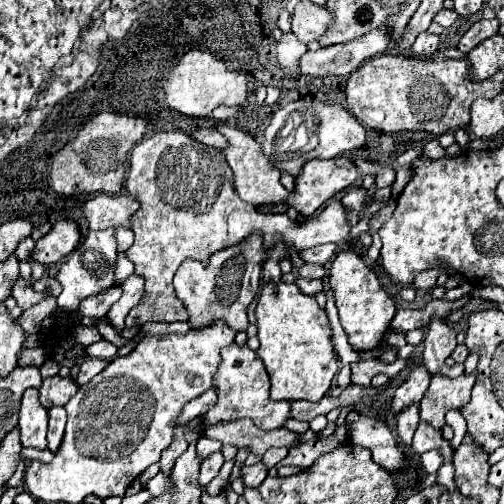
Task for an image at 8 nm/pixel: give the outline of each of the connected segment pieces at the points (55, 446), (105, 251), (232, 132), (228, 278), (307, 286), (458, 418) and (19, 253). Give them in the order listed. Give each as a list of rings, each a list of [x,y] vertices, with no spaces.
[[[51,408],[49,410],[49,434],[47,434],[47,440],[49,440],[49,450],[53,454],[59,452],[61,448],[61,442],[63,442],[63,434],[65,434],[65,422],[67,422],[67,414],[65,414],[65,408]]]
[[[113,230],[87,232],[87,236],[81,240],[81,244],[71,252],[67,262],[57,272],[57,280],[63,288],[61,294],[57,296],[57,306],[63,312],[75,312],[77,304],[83,298],[97,294],[105,288],[111,288],[115,284],[115,264],[117,264],[117,244],[113,238]]]
[[[219,126],[217,128],[223,136],[227,136],[229,140],[229,146],[223,150],[233,174],[235,174],[235,188],[237,188],[237,194],[245,200],[245,202],[251,202],[255,206],[261,206],[261,204],[281,204],[289,198],[289,192],[283,188],[283,184],[279,182],[279,170],[261,154],[261,146],[255,142],[253,136],[249,136],[247,132],[243,130],[237,130],[237,128],[231,128],[231,126]]]
[[[251,234],[243,244],[219,250],[211,256],[209,266],[201,266],[195,260],[185,260],[175,272],[175,292],[189,312],[189,324],[193,330],[201,330],[215,320],[223,320],[231,330],[245,332],[249,326],[247,308],[259,290],[261,266],[267,258],[263,240],[259,234]]]
[[[297,278],[295,282],[297,282],[297,286],[301,288],[303,294],[317,294],[317,292],[323,292],[323,280],[305,280],[305,278]]]
[[[450,410],[446,416],[446,423],[449,424],[454,431],[454,436],[451,440],[451,448],[455,451],[463,441],[466,433],[467,426],[462,414],[457,410]]]
[[[29,238],[29,240],[23,240],[23,242],[19,244],[19,248],[15,250],[15,256],[17,256],[17,260],[19,260],[19,262],[31,262],[31,250],[33,250],[33,246],[35,246],[33,238]]]

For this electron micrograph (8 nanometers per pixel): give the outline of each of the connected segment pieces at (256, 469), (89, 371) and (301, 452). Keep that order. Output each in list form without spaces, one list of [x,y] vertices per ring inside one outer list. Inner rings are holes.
[[[255,464],[255,466],[243,466],[243,482],[245,482],[245,486],[249,486],[249,488],[257,488],[263,480],[265,480],[265,476],[267,476],[267,466],[265,464]]]
[[[89,356],[89,358],[85,358],[81,364],[79,364],[79,376],[75,378],[75,382],[81,386],[81,384],[85,384],[85,382],[89,382],[93,376],[97,376],[103,368],[107,368],[107,360],[101,360],[101,358],[93,358],[93,356]]]
[[[341,426],[329,438],[314,438],[297,447],[291,448],[288,455],[276,465],[277,468],[286,465],[300,466],[303,468],[311,466],[313,460],[321,456],[321,452],[331,452],[337,444],[343,444],[345,442],[343,430],[345,430],[345,426]]]

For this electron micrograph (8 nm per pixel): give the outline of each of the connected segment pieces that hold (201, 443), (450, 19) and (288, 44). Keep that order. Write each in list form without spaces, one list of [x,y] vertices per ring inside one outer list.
[[[201,436],[199,440],[197,440],[197,456],[203,460],[205,456],[211,456],[215,450],[221,450],[221,442],[217,442],[217,440],[209,440],[209,438],[205,438],[205,436]]]
[[[441,8],[441,12],[437,12],[437,16],[433,18],[433,22],[441,24],[443,28],[449,28],[455,20],[457,20],[457,12],[449,10],[449,8]]]
[[[283,34],[283,38],[277,42],[277,60],[281,66],[297,72],[297,60],[307,52],[307,46],[299,42],[293,34]]]

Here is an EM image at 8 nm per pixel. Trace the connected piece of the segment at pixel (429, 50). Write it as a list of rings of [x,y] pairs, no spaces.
[[[423,32],[421,36],[417,36],[417,40],[411,46],[411,50],[413,50],[413,54],[417,58],[429,58],[431,54],[435,54],[437,46],[439,46],[439,36],[433,36],[433,34]]]

